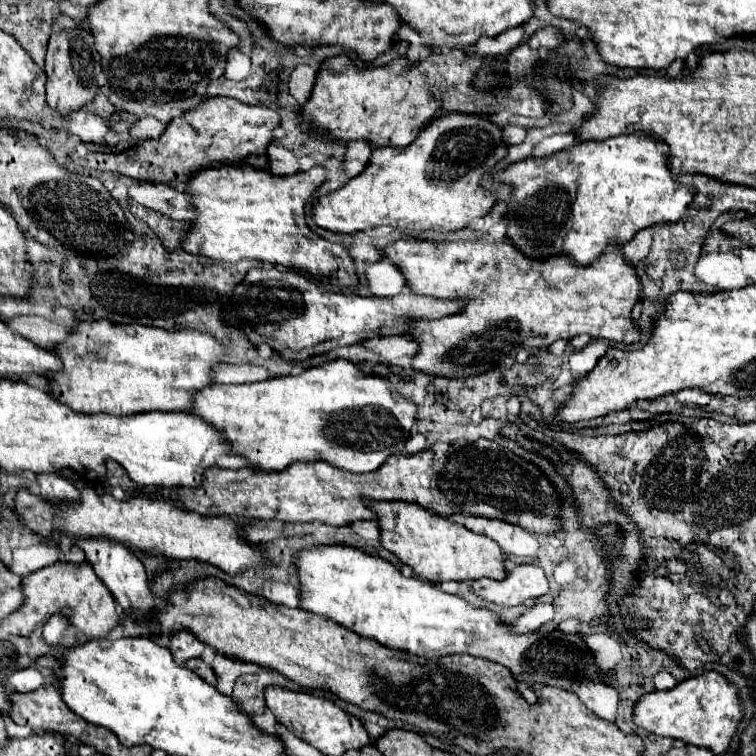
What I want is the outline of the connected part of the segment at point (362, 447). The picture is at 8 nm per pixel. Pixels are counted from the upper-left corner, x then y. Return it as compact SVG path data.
M335 359L323 365L315 365L299 375L285 375L285 377L275 377L269 381L259 381L259 383L245 383L245 385L217 385L217 387L209 387L209 391L201 391L201 395L197 395L197 403L193 403L193 413L201 415L201 419L209 419L209 423L213 423L215 427L221 427L225 431L225 435L229 435L229 441L233 441L235 445L235 453L245 455L251 463L255 463L259 469L285 469L287 465L295 463L295 461L317 461L317 459L325 459L331 461L335 467L341 467L345 471L351 473L371 473L377 471L385 459L389 455L395 455L397 451L405 449L405 443L411 437L411 429L417 423L417 405L407 399L405 395L401 395L399 391L395 391L389 383L387 377L381 375L367 375L363 373L355 363L347 361L347 359Z

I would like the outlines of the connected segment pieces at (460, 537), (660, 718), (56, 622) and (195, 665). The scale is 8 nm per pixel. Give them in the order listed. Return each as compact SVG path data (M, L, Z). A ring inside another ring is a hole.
M373 503L373 509L379 515L383 547L395 553L403 563L411 565L415 575L433 583L507 577L503 551L493 539L473 533L447 517L425 511L415 503Z
M717 671L689 677L671 691L653 691L637 701L635 723L655 735L681 739L695 747L707 747L715 755L727 753L733 735L743 719L743 701L739 687Z
M53 615L49 619L49 623L45 625L45 629L43 629L43 637L45 637L47 645L57 649L61 645L61 641L63 641L63 635L65 635L67 627L69 627L69 623L67 623L67 619L63 615Z
M191 659L191 661L187 661L185 663L189 669L193 669L199 677L203 677L209 685L215 685L217 683L217 677L215 677L215 673L213 673L213 669L211 669L211 665L207 665L203 659Z

